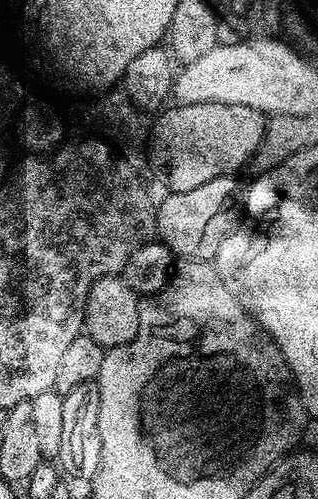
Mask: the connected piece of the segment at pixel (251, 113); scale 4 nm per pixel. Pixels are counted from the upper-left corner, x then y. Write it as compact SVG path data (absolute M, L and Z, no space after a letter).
M220 102L178 104L171 112L163 111L154 136L154 156L166 171L170 192L196 190L212 178L234 176L237 168L245 169L250 155L264 138L267 117L252 106L232 106Z

